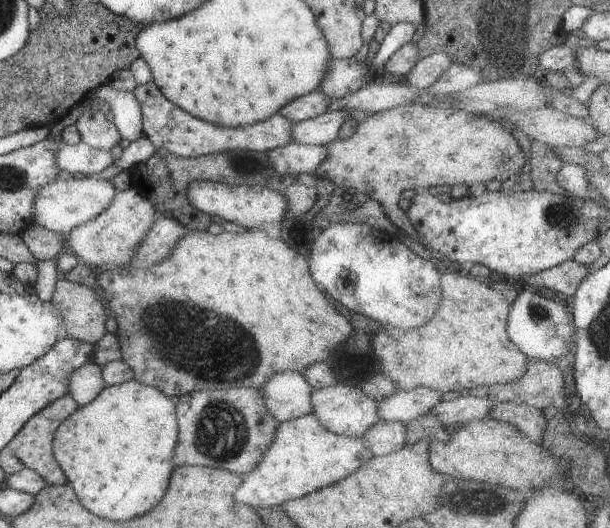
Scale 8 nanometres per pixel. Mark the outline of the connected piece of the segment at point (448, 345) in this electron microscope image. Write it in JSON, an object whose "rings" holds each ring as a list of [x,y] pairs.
{"rings":[[[456,272],[441,274],[440,291],[440,307],[424,325],[408,331],[386,327],[372,337],[372,351],[381,363],[382,375],[392,380],[400,390],[428,388],[439,392],[478,387],[490,389],[494,385],[508,384],[521,378],[527,356],[510,341],[506,333],[509,305],[502,294],[486,280]]]}

